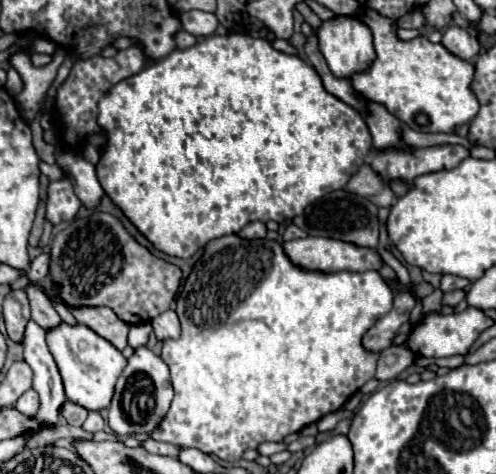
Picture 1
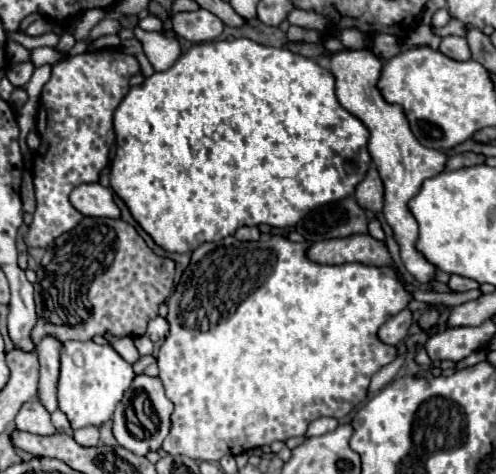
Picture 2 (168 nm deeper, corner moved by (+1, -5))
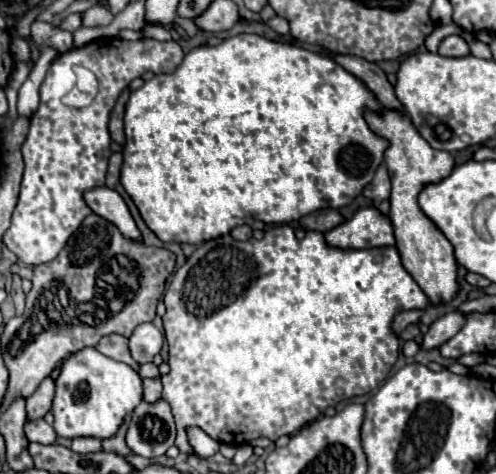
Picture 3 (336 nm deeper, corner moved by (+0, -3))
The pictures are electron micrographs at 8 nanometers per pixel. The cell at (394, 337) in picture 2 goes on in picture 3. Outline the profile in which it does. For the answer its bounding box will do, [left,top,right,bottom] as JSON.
[392,309,422,335]

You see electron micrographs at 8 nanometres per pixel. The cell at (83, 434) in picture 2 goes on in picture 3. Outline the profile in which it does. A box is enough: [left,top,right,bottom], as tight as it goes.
[70,437,102,453]

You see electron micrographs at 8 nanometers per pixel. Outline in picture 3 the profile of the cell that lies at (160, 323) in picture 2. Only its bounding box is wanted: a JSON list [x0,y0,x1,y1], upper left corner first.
[130,323,164,363]

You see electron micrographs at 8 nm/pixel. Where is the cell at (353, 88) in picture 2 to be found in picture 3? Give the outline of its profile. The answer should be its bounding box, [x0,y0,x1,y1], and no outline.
[364,107,458,303]

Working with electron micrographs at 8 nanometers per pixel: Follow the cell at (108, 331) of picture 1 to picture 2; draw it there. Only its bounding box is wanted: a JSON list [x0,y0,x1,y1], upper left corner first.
[105,335,139,363]

